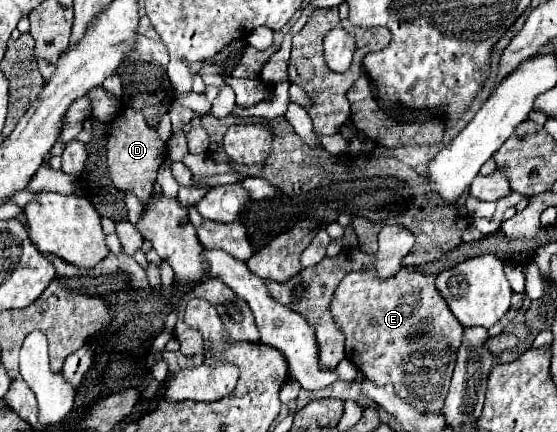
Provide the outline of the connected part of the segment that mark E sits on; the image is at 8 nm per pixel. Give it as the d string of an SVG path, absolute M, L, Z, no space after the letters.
M402 268L394 278L382 281L374 278L374 274L368 270L350 272L334 294L332 316L336 318L336 324L344 328L348 358L368 380L374 380L374 384L394 384L398 394L422 408L422 412L442 410L442 400L446 398L452 370L456 366L458 348L464 340L464 326L452 316L446 300L436 290L436 274L408 272Z

